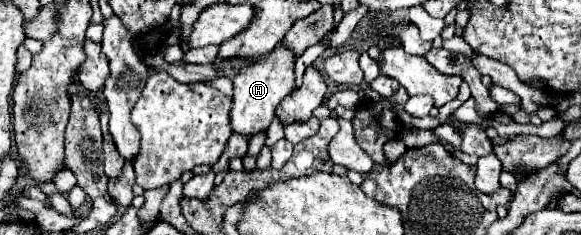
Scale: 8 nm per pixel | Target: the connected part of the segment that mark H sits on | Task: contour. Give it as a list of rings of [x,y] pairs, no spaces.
[[[276,46],[270,54],[256,58],[252,66],[242,68],[240,74],[234,78],[234,98],[230,112],[232,132],[248,138],[266,132],[270,122],[274,120],[276,106],[292,92],[294,92],[294,54],[286,48]]]

